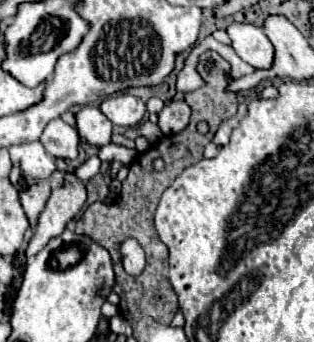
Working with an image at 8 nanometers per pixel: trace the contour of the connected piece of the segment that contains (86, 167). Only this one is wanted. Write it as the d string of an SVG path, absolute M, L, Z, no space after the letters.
M93 155L81 167L77 167L75 173L77 173L77 177L81 177L81 181L89 181L93 175L99 173L99 167L101 167L101 159L97 155Z

